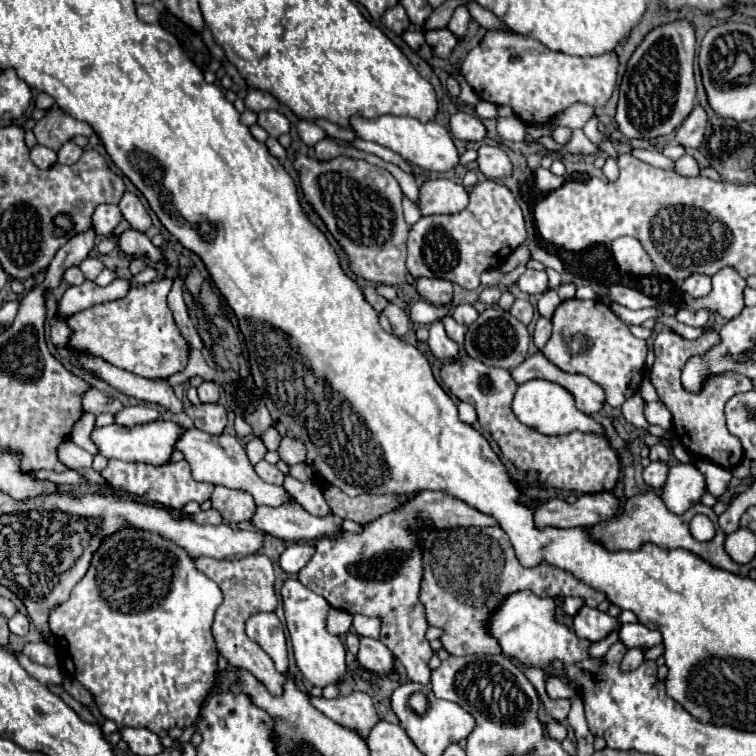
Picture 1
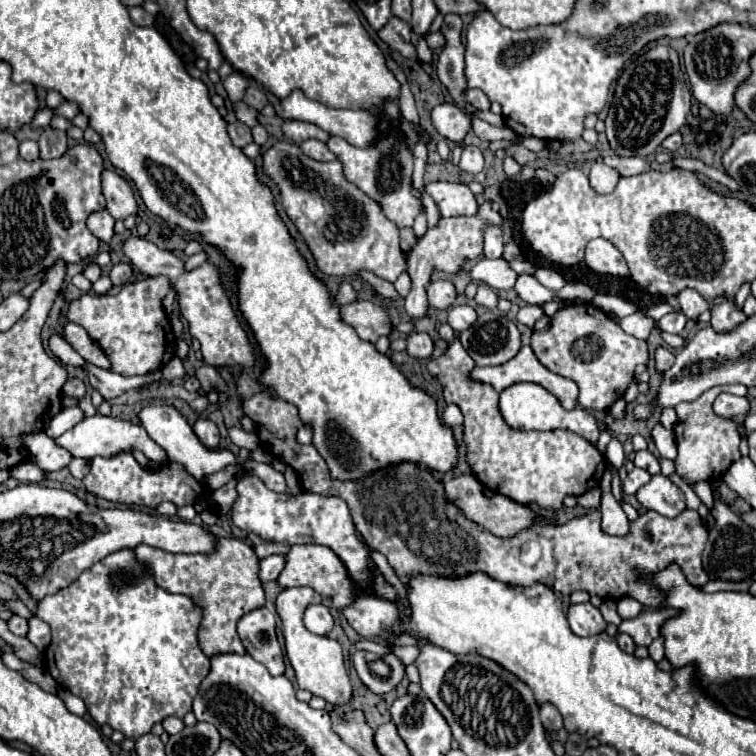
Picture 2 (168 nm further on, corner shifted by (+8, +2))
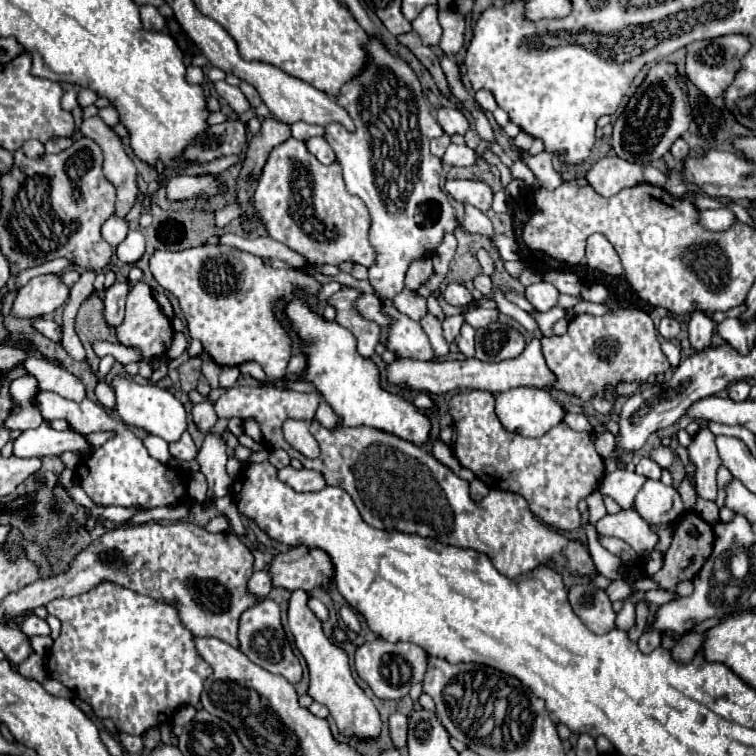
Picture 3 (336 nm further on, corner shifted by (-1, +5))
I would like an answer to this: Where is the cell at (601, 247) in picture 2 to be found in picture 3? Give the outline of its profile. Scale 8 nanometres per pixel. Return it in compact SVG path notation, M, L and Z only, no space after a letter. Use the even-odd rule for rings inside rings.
M598 233L590 235L586 241L586 265L608 275L622 275L622 263L618 259L618 253L610 245L610 241Z

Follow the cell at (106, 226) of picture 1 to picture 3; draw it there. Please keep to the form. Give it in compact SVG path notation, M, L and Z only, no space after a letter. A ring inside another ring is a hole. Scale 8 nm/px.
M112 215L112 217L102 225L102 237L104 237L112 247L118 247L118 245L126 239L128 231L130 231L130 229L128 229L126 219L116 217L116 215Z

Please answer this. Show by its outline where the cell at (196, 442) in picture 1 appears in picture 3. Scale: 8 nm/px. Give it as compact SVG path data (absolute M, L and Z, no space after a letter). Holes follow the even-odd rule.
M114 375L110 385L112 385L112 391L116 395L114 409L126 425L144 429L146 433L158 435L168 443L178 441L178 435L182 435L182 431L186 429L186 411L184 411L182 403L170 391L160 389L154 383L136 383L126 375Z

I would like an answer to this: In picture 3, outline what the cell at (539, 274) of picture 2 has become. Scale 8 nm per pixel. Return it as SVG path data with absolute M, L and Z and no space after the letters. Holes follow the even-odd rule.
M550 271L548 273L548 283L552 283L560 293L566 293L566 295L574 295L578 297L580 295L580 279L574 275L574 273L558 273L558 271Z

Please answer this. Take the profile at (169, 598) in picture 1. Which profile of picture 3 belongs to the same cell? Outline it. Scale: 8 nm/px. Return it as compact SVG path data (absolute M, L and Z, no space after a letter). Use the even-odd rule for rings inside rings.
M100 583L88 593L54 599L46 605L48 613L62 621L60 641L56 639L48 653L48 673L66 685L80 701L88 703L96 717L112 719L122 733L144 735L148 729L172 721L172 713L182 705L200 701L202 685L212 675L210 665L198 659L192 633L182 627L178 611L170 603L138 595L116 583Z

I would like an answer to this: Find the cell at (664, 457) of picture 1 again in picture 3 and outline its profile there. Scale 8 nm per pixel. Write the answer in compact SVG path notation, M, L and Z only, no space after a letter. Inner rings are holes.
M644 457L644 459L640 459L640 463L636 465L636 473L638 473L638 475L644 475L646 479L660 479L662 469L660 469L654 461L650 461L648 457Z

